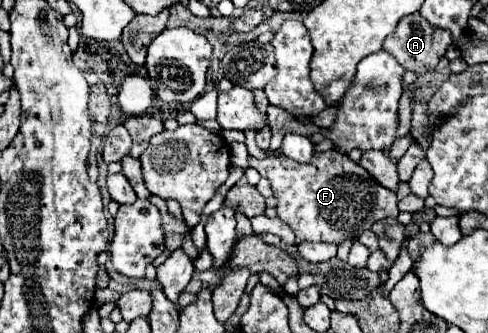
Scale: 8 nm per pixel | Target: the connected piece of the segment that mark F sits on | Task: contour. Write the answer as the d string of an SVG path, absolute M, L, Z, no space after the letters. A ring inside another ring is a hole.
M327 151L313 153L311 163L295 163L287 157L249 157L249 165L267 177L277 197L277 217L295 231L295 243L305 241L347 241L357 239L361 231L383 217L397 217L397 195L383 189L373 177L347 155Z

